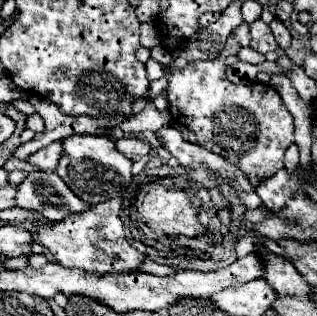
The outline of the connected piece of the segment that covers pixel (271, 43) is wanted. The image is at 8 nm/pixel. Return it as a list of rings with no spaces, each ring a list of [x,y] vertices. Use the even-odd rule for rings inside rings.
[[[258,18],[256,22],[250,24],[250,36],[252,36],[250,46],[252,46],[256,52],[266,54],[266,52],[278,48],[278,44],[276,44],[272,32],[270,32],[270,26],[268,26],[262,18]]]

